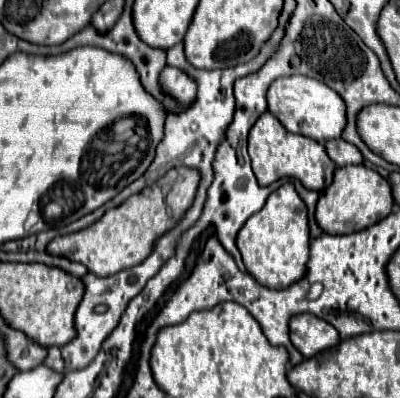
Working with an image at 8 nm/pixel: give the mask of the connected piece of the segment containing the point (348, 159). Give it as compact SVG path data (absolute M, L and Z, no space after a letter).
M331 139L331 141L325 141L325 151L327 155L331 157L331 161L337 165L337 167L343 167L343 165L359 165L363 161L359 149L343 139Z

